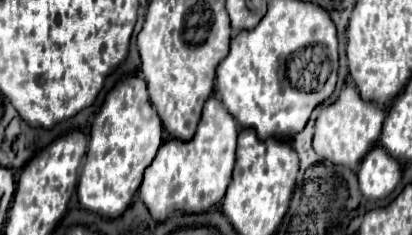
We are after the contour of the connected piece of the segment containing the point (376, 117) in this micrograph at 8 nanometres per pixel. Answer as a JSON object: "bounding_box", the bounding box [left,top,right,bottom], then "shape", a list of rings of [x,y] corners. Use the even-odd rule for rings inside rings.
{"bounding_box":[314,84,384,170],"shape":[[[348,84],[340,92],[338,100],[320,112],[314,132],[314,152],[324,160],[334,162],[336,166],[346,166],[350,170],[356,170],[358,162],[362,162],[362,158],[378,144],[382,122],[384,122],[384,110],[374,102],[364,102],[356,92],[354,84]]]}

